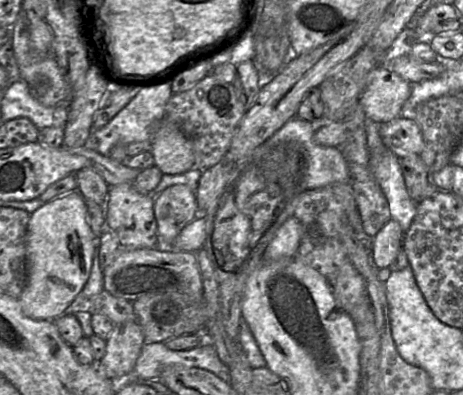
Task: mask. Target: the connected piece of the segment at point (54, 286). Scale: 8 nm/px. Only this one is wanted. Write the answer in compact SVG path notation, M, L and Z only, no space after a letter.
M78 191L60 195L33 212L26 231L27 281L19 297L22 313L35 320L55 320L66 314L90 276L97 246L99 237L95 236L88 224L86 201Z

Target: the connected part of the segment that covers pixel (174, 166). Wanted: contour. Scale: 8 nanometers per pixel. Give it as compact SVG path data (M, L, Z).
M166 117L158 125L150 140L150 152L162 174L175 175L188 170L198 170L191 140Z

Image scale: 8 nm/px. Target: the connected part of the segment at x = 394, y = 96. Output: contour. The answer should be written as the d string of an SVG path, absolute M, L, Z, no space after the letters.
M379 66L368 74L366 87L359 100L360 105L367 118L378 123L389 122L401 116L411 88L411 83L387 66Z

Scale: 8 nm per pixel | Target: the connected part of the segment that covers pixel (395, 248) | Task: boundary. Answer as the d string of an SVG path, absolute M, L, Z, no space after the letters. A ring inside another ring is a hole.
M390 219L371 242L371 264L375 267L388 268L402 248L404 237L400 224Z

